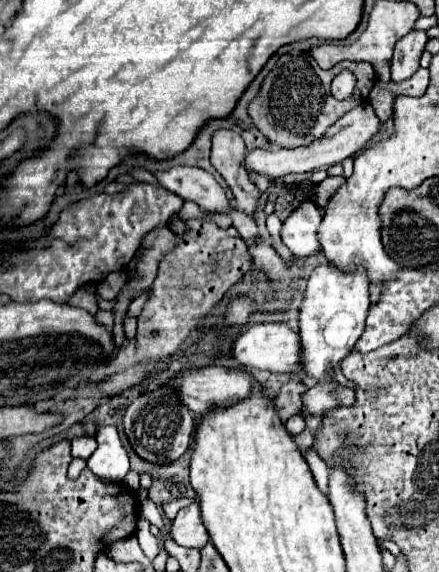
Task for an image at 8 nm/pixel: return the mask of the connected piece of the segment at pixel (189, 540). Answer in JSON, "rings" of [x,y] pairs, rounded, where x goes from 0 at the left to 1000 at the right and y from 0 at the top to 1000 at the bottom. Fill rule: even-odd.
{"rings":[[[449,874],[403,895],[385,930],[408,955],[426,955],[426,958],[462,958],[462,951],[476,948],[476,930],[462,916],[458,888]]]}

